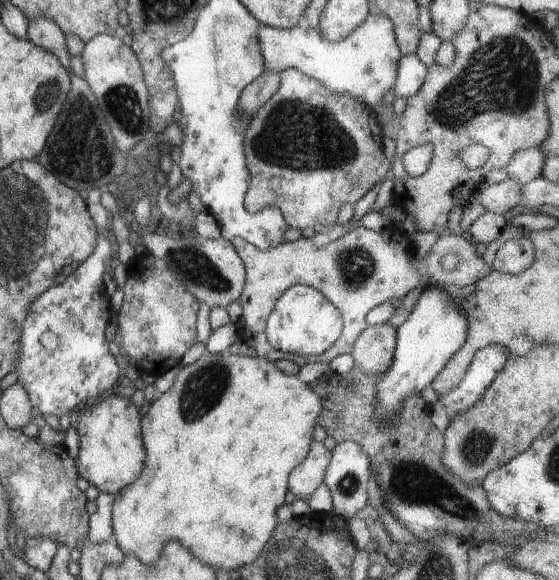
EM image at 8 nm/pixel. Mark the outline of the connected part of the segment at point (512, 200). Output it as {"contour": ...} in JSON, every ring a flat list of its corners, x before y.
{"contour":[[509,177,491,185,484,182,472,200,475,199,476,202,482,204,486,213,492,212,492,214,506,216,522,202,522,198,520,198,522,186,524,184,516,184]]}

